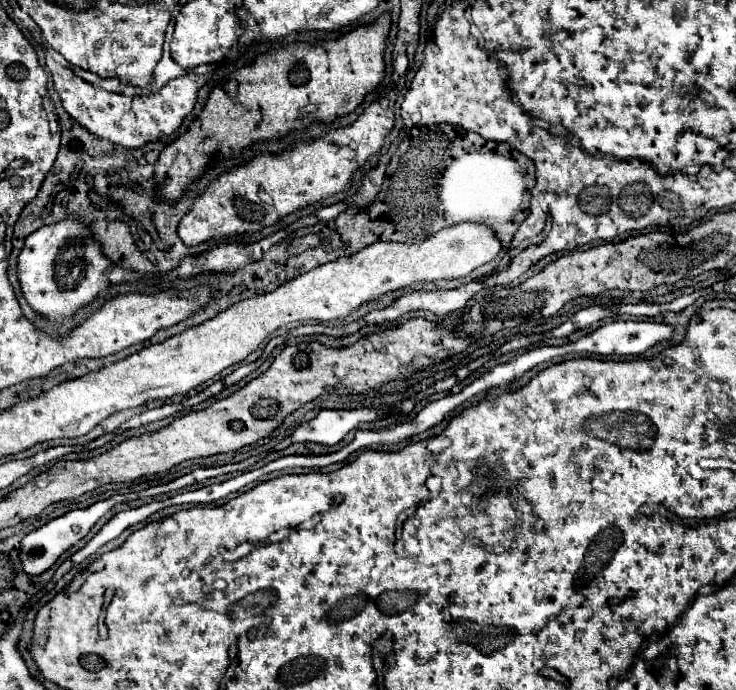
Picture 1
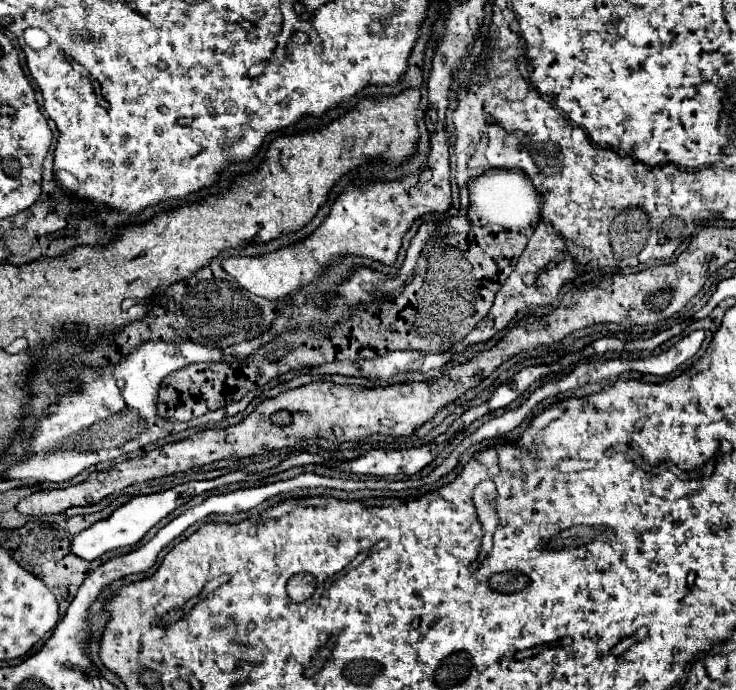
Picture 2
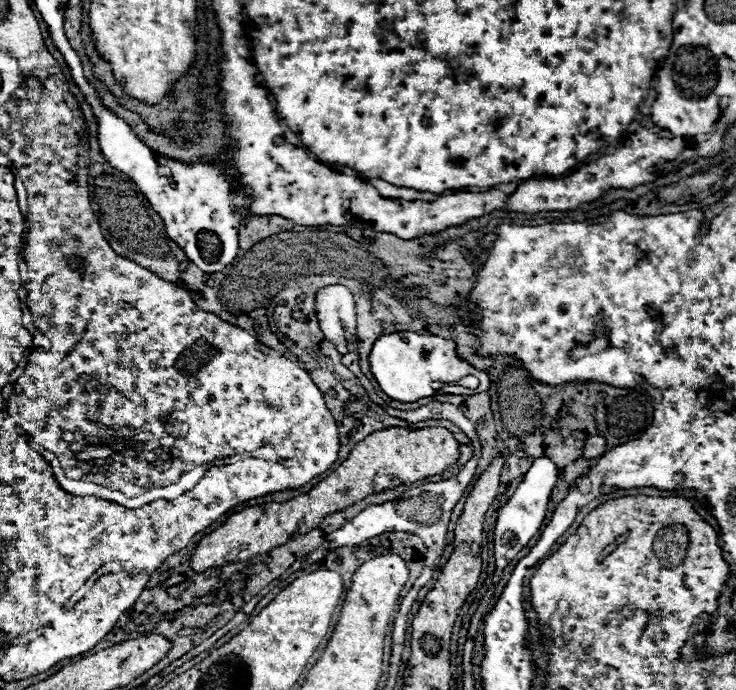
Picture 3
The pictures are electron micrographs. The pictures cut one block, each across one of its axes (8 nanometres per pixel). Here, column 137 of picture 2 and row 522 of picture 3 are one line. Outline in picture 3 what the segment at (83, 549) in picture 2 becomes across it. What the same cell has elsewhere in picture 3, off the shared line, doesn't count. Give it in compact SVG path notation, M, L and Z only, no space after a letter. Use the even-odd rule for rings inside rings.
M536 458L534 464L530 466L530 470L524 474L518 490L512 494L512 498L506 502L506 506L498 510L498 520L496 520L496 530L494 530L494 558L496 563L494 576L492 576L494 586L500 581L502 570L516 558L516 554L532 540L532 536L544 524L556 480L558 480L556 464L548 458Z

